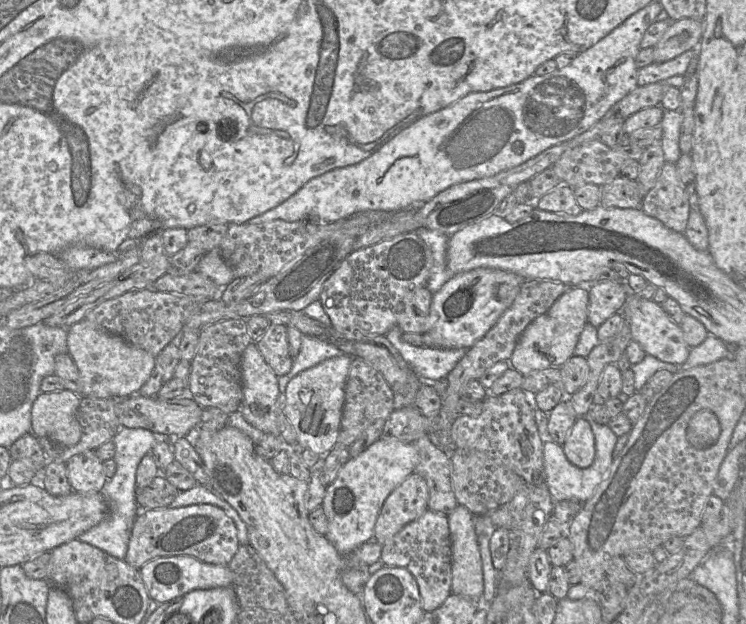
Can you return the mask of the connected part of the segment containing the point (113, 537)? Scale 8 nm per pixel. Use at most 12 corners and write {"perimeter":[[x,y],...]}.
{"perimeter":[[121,428],[107,515],[77,539],[124,560],[139,512],[136,471],[158,436]]}

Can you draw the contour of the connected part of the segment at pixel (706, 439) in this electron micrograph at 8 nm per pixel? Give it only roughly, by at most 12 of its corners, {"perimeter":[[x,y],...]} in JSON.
{"perimeter":[[701,410],[688,424],[687,439],[705,449],[718,440],[716,415]]}

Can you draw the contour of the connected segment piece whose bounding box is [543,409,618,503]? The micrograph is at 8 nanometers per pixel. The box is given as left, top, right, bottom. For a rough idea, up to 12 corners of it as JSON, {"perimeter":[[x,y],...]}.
{"perimeter":[[584,416],[595,437],[588,468],[545,438],[543,472],[554,501],[589,500],[608,474],[618,437]]}

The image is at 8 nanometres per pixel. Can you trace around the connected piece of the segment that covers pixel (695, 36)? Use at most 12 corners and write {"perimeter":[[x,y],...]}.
{"perimeter":[[672,22],[654,47],[654,62],[698,49],[704,22]]}

